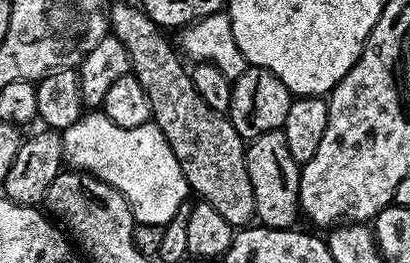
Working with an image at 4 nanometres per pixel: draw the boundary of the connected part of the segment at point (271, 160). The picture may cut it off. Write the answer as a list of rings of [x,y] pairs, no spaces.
[[[284,129],[263,132],[246,145],[247,176],[251,176],[251,188],[255,191],[256,221],[272,230],[288,230],[298,225],[299,180],[302,163],[291,156],[287,149]]]

